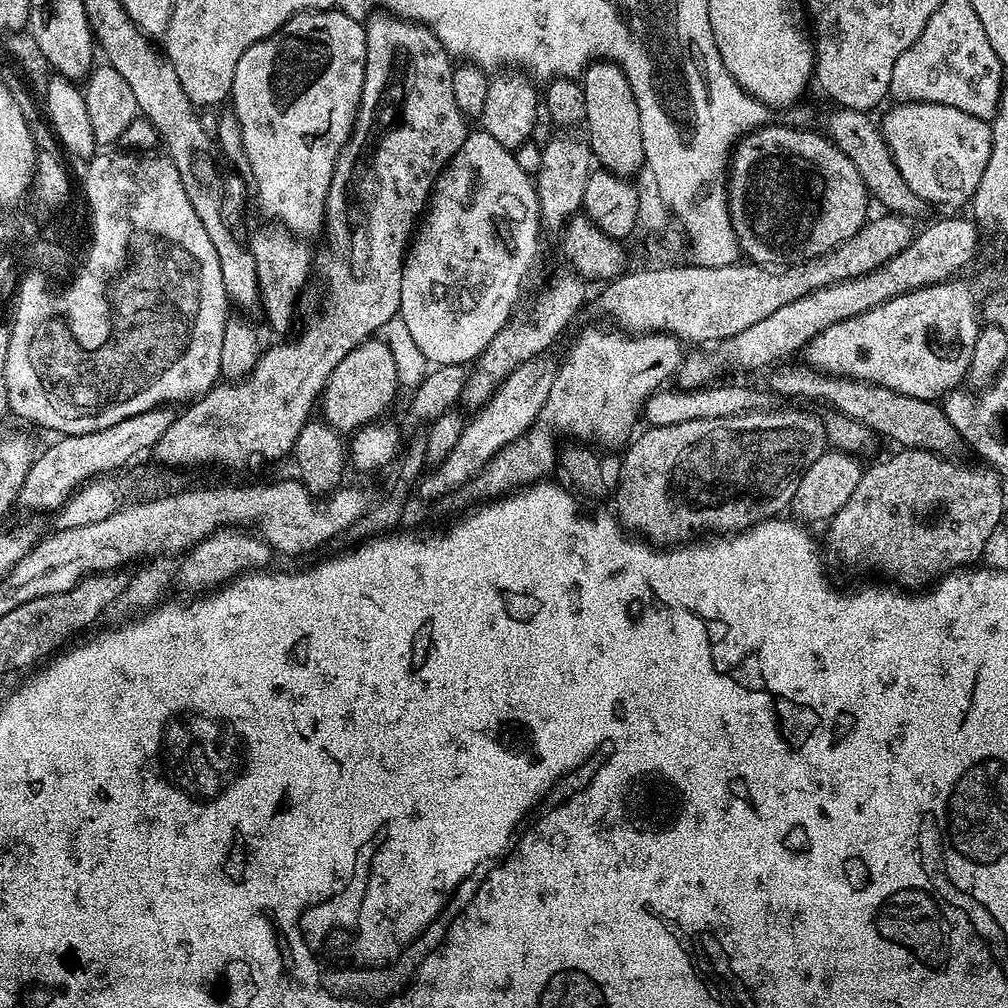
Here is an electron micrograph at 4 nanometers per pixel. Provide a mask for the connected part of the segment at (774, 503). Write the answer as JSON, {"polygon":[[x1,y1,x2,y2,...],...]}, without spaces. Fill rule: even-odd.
{"polygon":[[800,408,772,411,742,412,730,417,645,427,645,432,641,431,623,449,624,457,618,460,614,477,616,519,625,529,635,530,653,545,668,546,673,542,691,541,695,528,709,528,712,534,735,534,761,520,779,517,789,507,807,468,826,451,825,421]]}

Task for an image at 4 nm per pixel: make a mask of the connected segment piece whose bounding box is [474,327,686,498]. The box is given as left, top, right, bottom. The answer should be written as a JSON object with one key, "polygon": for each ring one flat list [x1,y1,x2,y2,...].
{"polygon":[[615,327,612,328,581,330,580,337,573,342,572,349,564,356,564,361,555,369,550,394,542,406,536,423,512,444,507,444,476,476,474,487,478,495,484,496,480,498,496,498,521,486,543,481,547,477,544,475,558,464,558,443,556,444,555,438,552,437,556,431,568,436,564,438,575,438,592,446,601,444,604,448,617,448,617,450,623,449,633,439,637,431,636,419,641,419,645,400,657,389,663,389,669,383,667,380,671,376,673,379,679,373,686,352,685,349,680,349,683,348,681,341,675,336,668,335,667,332,629,334]]}

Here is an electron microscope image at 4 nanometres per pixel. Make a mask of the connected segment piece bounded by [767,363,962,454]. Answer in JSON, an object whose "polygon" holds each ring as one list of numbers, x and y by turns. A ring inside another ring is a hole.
{"polygon":[[781,363,779,366,781,368,776,368,773,370,772,373,768,376,768,384,767,387,771,389,773,393,777,396,801,396,804,400,821,400,824,404,829,404,831,411,833,413,841,413,844,416,850,417,852,420,858,421,860,424,866,425,873,433,876,433,877,435,882,434,888,438,892,438,894,441,898,442,897,445,900,445,901,447,905,448,918,448,918,449,926,449,928,452,939,452,941,454,950,454,951,451,958,445,961,445,961,439,960,435,958,434,956,428,954,428,953,423,950,422,948,418,946,418,946,414,944,412,943,407,937,402,937,401,931,401,931,400,922,400,918,398,914,398,912,395,902,395,898,394,897,391,892,391,888,387,880,387,877,384,872,383,866,383,864,380,854,380,850,379,847,376,830,376,822,372,818,372,813,370,811,367,803,366,804,368,795,368,792,364,784,364]]}

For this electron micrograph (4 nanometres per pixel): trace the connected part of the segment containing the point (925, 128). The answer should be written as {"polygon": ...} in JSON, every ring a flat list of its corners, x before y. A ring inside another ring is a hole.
{"polygon":[[900,102,895,106,897,108,890,109,884,120,879,121,879,126,902,178,906,178,906,186,910,186,910,190,914,190,914,194,918,194,929,205,967,205,974,190,978,190,978,182,982,182,982,170,986,170,986,162,990,159,991,123,974,114,966,114,954,106,919,102]]}

